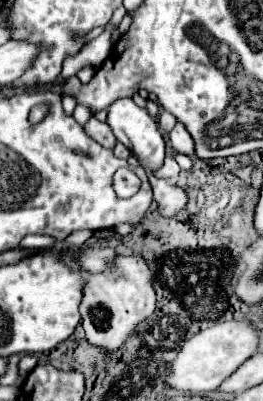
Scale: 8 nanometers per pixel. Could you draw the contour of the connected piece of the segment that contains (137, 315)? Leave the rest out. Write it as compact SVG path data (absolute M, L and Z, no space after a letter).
M118 256L116 268L106 274L94 274L86 280L84 300L80 304L82 328L92 346L108 354L118 354L128 338L138 332L138 326L156 312L154 272L142 256Z

